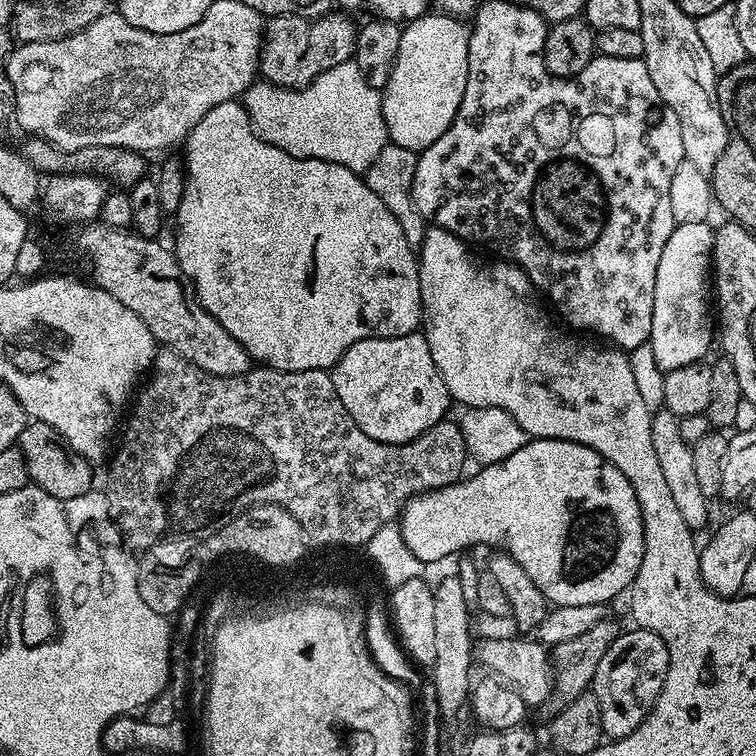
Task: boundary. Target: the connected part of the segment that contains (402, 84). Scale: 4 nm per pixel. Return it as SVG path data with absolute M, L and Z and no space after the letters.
M425 14L417 20L409 20L403 25L400 34L400 45L396 61L388 83L382 89L382 114L388 127L388 139L398 146L406 146L417 154L429 148L450 126L450 122L458 114L462 94L466 90L468 77L468 38L469 29L464 28L459 19L447 14L432 16Z

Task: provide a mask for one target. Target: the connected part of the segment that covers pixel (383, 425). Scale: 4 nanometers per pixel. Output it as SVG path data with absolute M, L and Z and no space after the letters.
M413 330L399 336L355 340L330 369L332 385L348 416L370 438L383 444L405 444L445 419L450 405L448 387L430 354L427 338Z

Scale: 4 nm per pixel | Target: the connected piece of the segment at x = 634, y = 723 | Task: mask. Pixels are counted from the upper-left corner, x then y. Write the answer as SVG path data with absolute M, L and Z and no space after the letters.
M633 627L633 632L621 631L620 636L602 654L602 662L598 662L598 670L594 670L591 692L598 698L598 710L602 714L602 730L609 741L620 740L629 736L648 716L648 712L656 705L658 694L662 690L662 682L666 682L666 670L670 662L670 654L666 650L666 642L657 632L650 628Z

